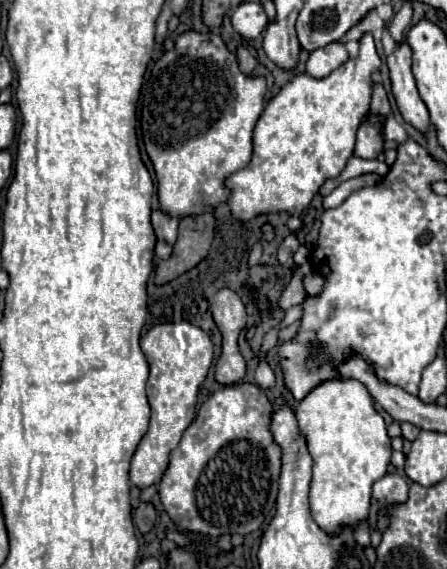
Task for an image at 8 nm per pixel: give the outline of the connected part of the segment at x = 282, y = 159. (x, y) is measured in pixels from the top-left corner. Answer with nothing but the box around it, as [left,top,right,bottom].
[227,32,381,220]

